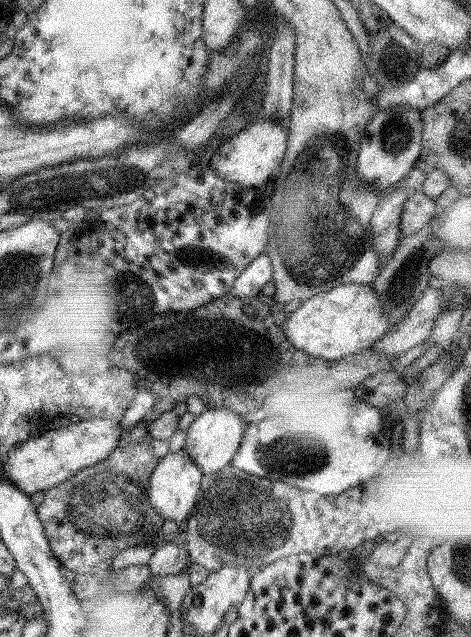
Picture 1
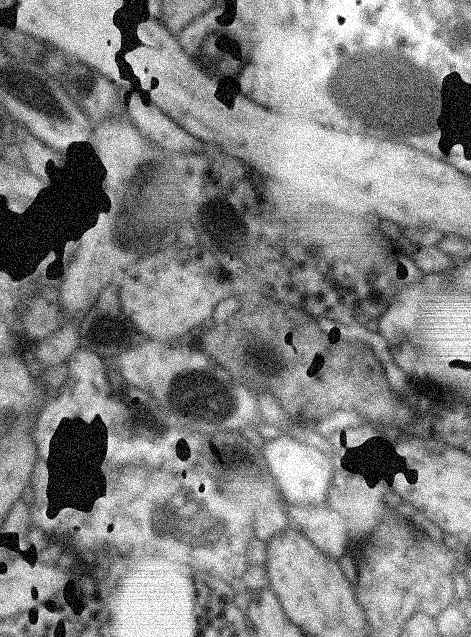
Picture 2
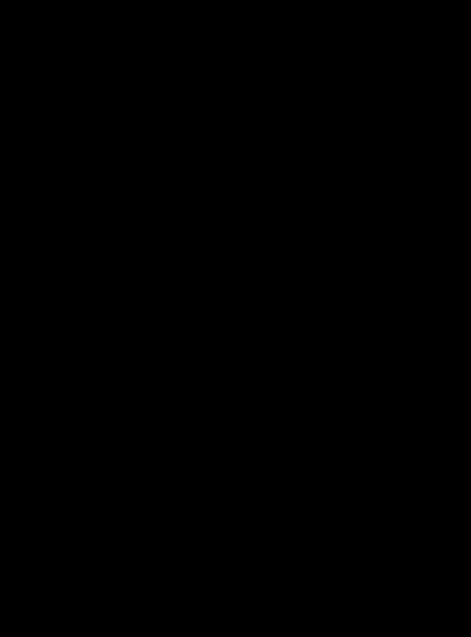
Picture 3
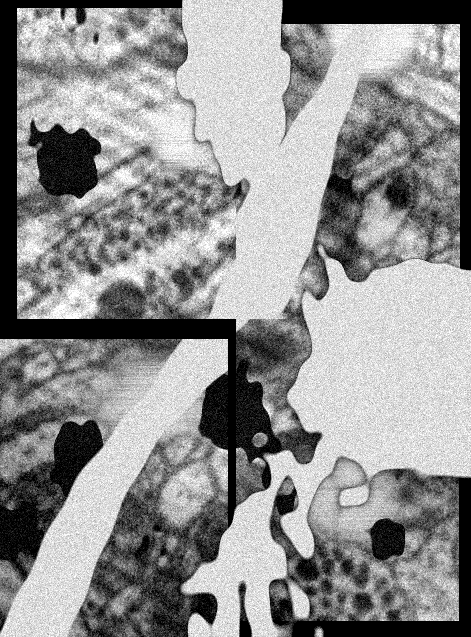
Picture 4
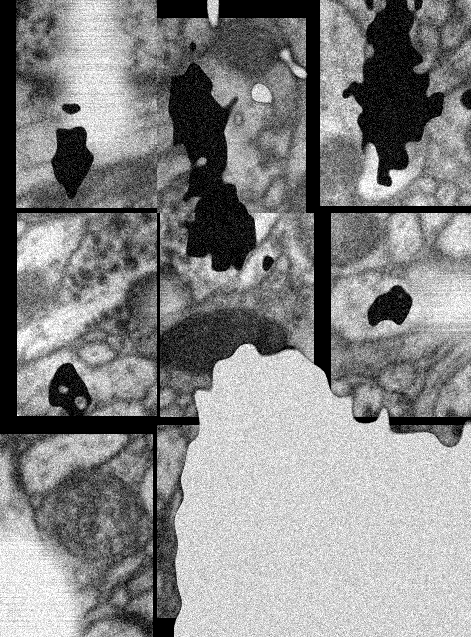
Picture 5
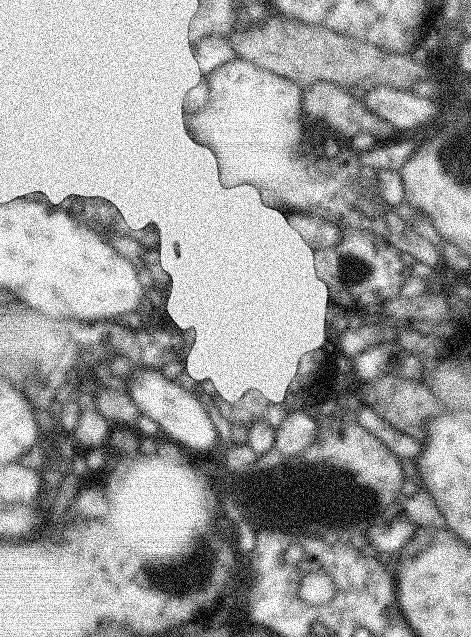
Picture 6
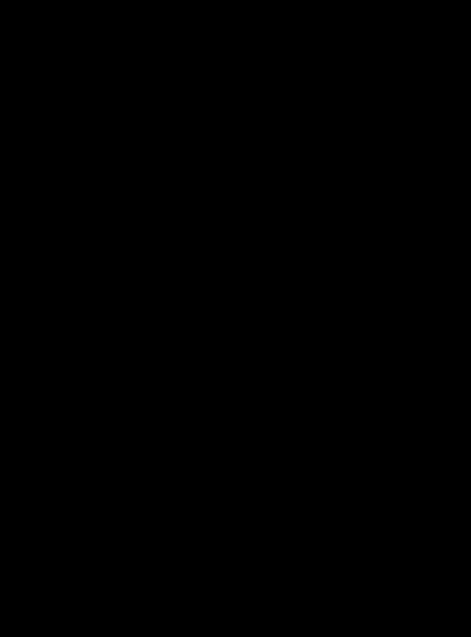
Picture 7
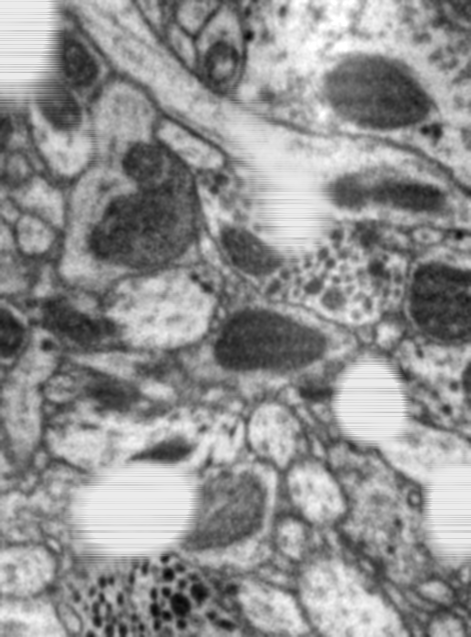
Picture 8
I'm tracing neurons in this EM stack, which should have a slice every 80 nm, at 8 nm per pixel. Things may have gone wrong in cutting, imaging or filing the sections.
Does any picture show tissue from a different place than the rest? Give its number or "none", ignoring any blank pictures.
6

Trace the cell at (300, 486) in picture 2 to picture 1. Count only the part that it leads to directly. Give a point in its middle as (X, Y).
(213, 441)

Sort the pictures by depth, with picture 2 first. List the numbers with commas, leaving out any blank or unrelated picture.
2, 8, 1, 5, 4

